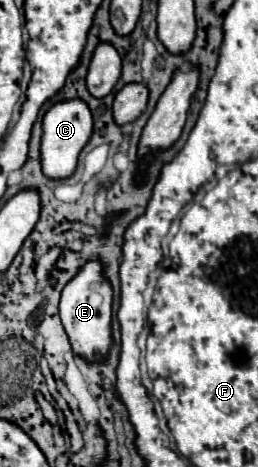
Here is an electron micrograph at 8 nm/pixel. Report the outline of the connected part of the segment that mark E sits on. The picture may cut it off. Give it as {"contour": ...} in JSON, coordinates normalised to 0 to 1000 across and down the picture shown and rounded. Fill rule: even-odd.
{"contour":[[[341,561],[240,621],[233,681],[271,724],[279,749],[333,771],[395,771],[426,745],[426,685],[434,685],[434,617],[395,595],[388,561]]]}

